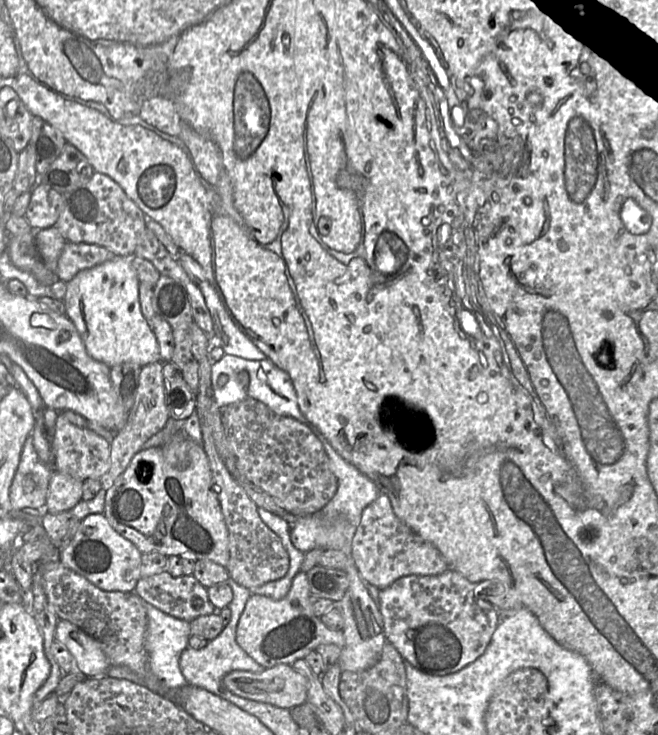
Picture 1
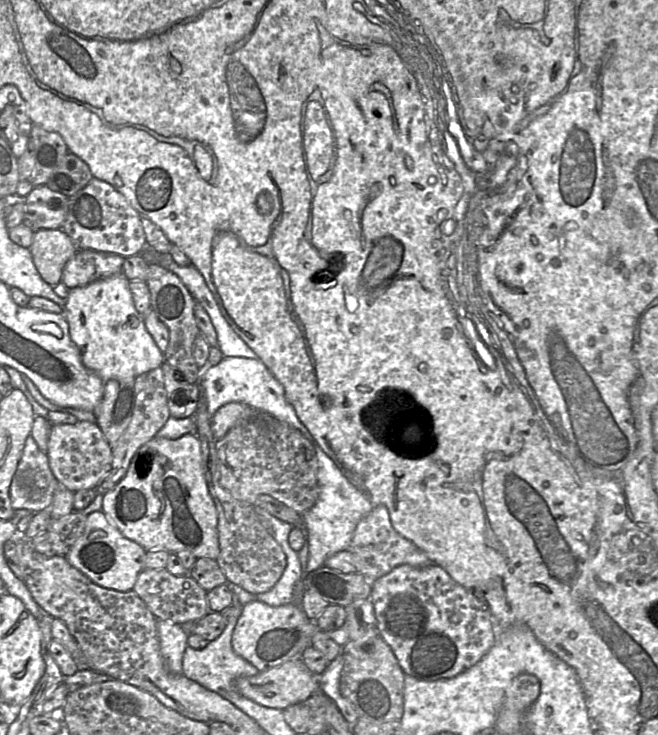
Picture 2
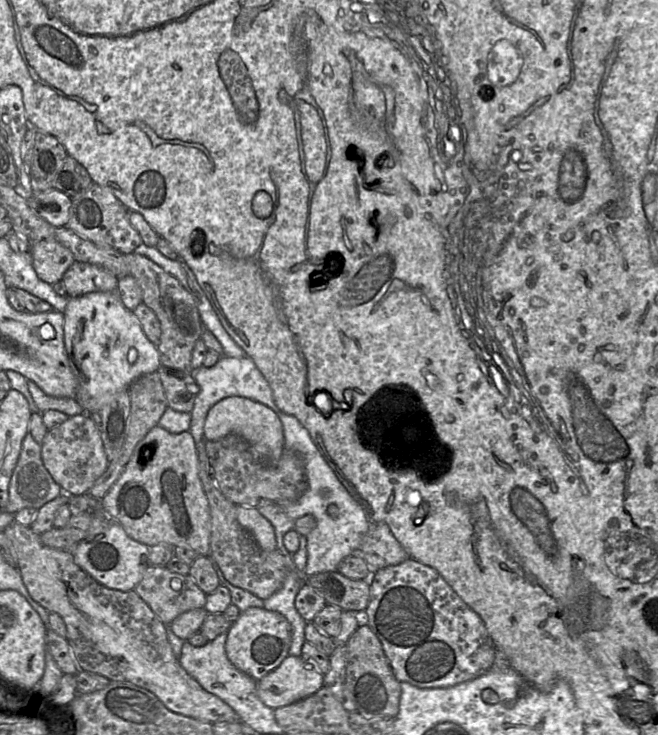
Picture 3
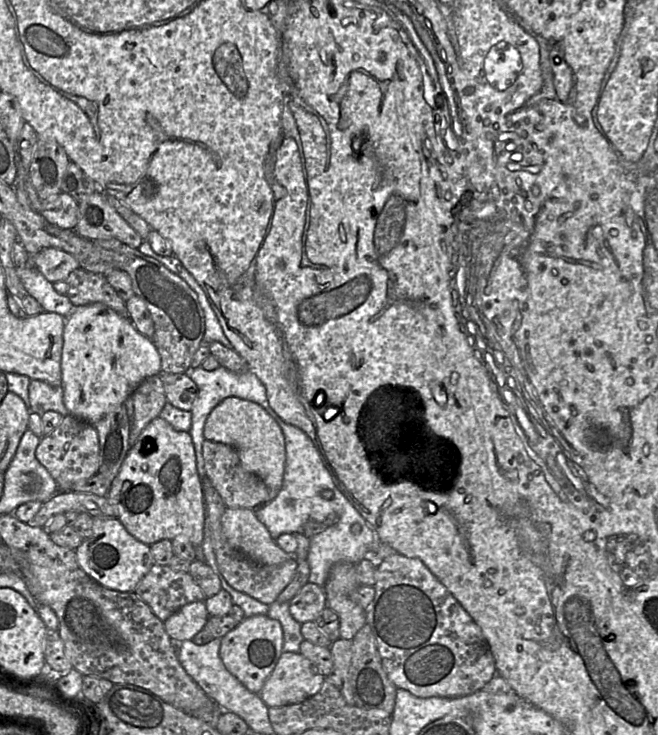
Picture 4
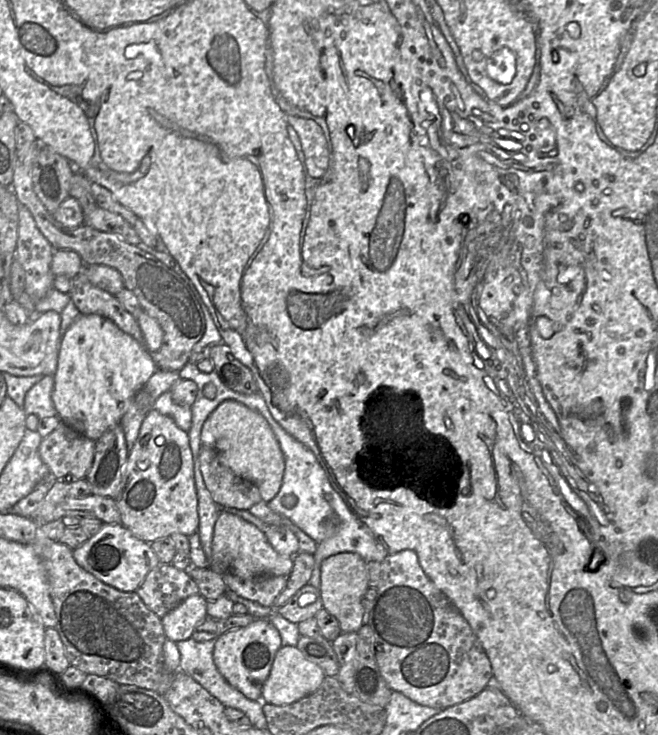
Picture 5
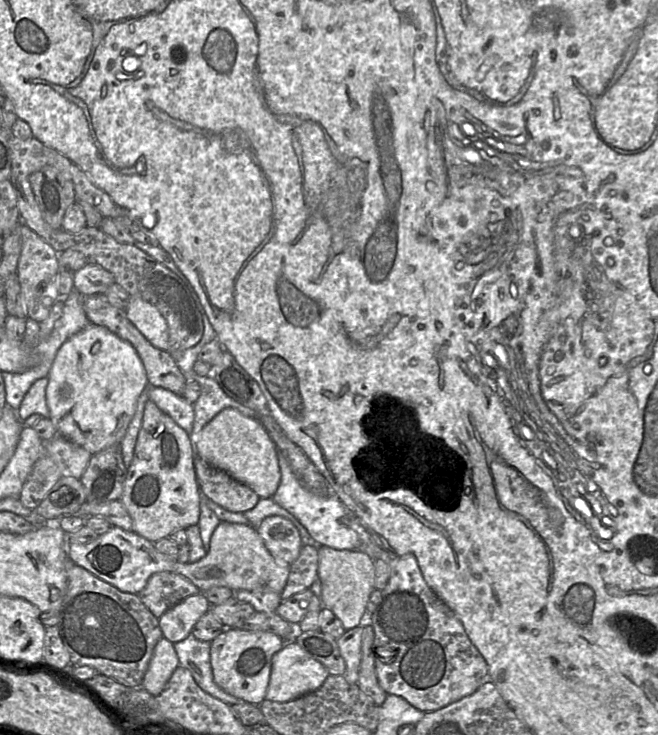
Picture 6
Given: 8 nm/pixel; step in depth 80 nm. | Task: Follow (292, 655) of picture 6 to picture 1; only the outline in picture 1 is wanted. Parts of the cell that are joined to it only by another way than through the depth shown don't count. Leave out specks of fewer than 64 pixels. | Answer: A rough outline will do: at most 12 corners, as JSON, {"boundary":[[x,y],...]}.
{"boundary":[[291,665],[235,670],[223,685],[240,697],[292,709],[308,683]]}

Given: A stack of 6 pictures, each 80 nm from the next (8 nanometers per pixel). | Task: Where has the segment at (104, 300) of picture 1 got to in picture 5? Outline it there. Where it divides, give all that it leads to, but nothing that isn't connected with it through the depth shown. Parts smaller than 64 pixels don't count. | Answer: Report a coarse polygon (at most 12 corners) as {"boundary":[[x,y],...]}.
{"boundary":[[112,320],[61,338],[57,416],[97,441],[157,369]]}

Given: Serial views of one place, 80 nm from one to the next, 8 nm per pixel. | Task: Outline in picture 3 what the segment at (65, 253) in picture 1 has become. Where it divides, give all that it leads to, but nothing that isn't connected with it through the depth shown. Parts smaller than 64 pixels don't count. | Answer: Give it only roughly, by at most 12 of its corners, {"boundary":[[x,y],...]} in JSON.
{"boundary":[[75,261],[62,278],[68,297],[117,292],[102,267]]}

